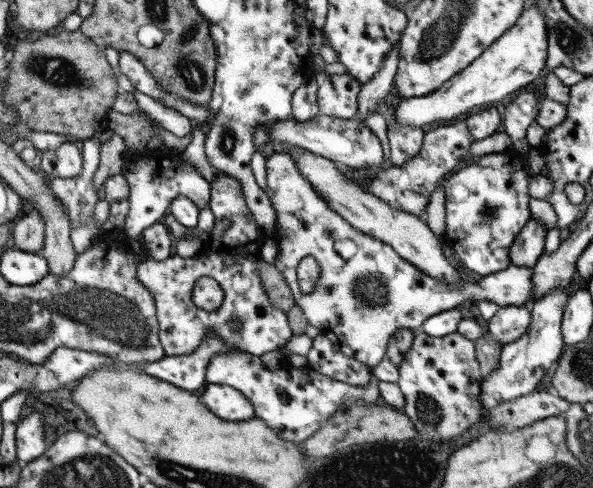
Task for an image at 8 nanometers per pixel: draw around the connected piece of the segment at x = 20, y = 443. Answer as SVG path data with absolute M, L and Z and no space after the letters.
M33 411L23 420L19 420L16 440L17 457L22 465L42 456L48 450L43 414Z

